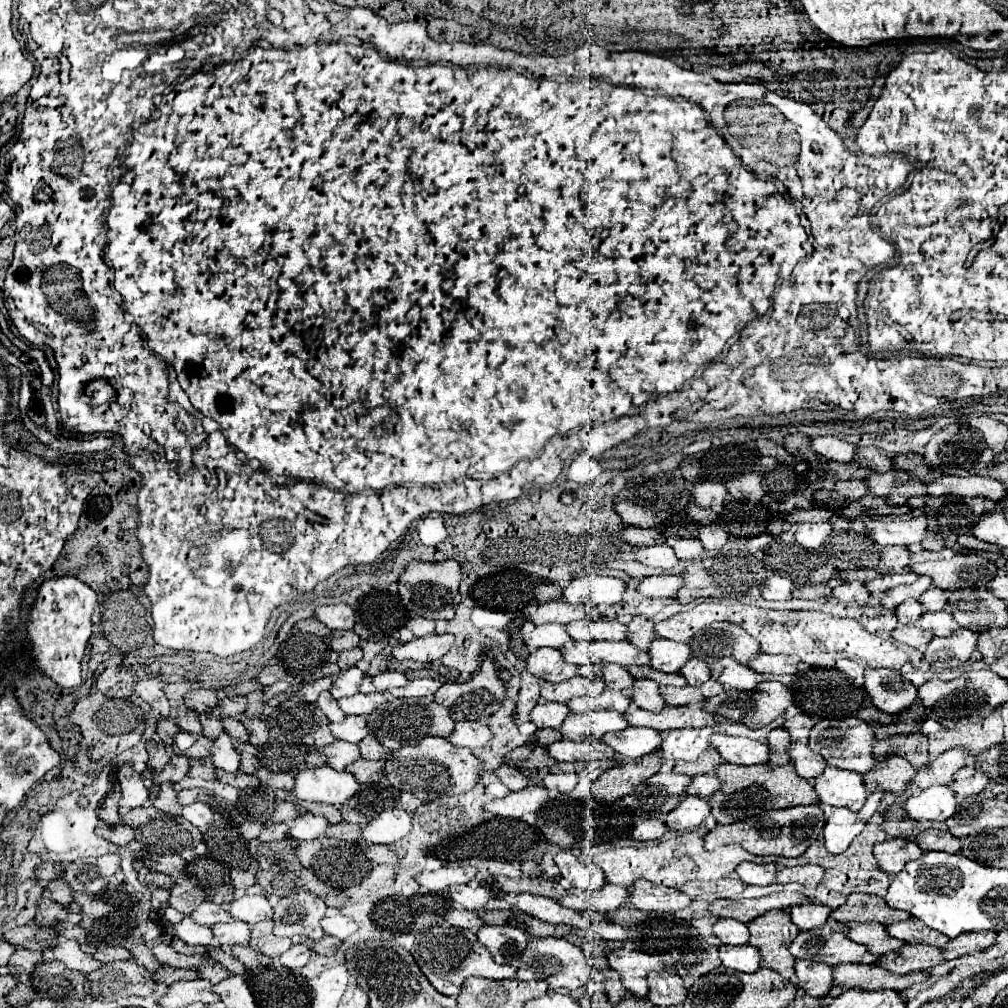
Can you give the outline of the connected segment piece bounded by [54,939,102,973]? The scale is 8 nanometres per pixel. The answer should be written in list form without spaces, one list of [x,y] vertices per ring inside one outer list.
[[[74,939],[72,941],[66,941],[66,943],[58,945],[58,947],[54,947],[54,959],[62,961],[68,969],[76,969],[80,973],[92,973],[94,969],[98,969],[102,965],[94,957],[86,955],[80,949],[78,941],[74,941]]]

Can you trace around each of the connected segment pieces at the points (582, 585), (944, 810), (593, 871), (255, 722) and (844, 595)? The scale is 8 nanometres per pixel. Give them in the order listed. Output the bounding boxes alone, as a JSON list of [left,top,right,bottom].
[[564,575,626,605],[904,787,956,821],[554,851,606,891],[244,719,270,745],[832,581,872,603]]

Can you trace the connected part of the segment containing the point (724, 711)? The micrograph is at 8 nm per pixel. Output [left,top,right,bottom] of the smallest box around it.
[704,681,794,729]

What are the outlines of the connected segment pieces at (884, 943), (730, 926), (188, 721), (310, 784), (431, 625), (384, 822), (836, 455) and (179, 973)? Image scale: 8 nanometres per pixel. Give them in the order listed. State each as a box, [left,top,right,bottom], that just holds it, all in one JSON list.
[[846,923,906,957],[714,919,750,945],[176,709,202,735],[294,767,360,805],[406,617,436,637],[362,809,412,845],[812,437,856,463],[154,967,198,985]]

